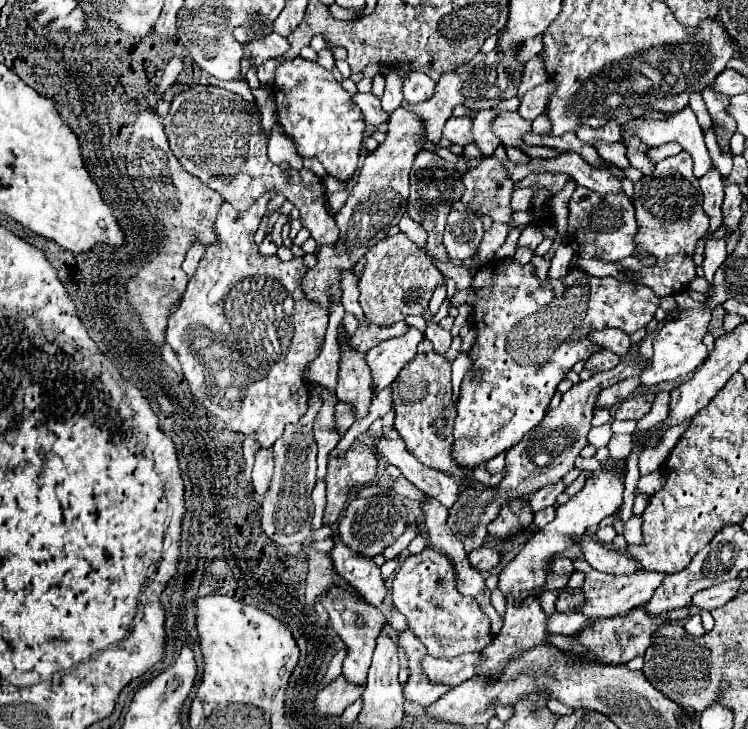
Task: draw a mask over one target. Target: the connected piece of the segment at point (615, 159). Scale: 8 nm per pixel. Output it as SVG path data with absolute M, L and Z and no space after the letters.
M622 141L614 143L614 145L608 145L608 143L598 143L594 145L596 151L600 153L602 159L608 159L612 161L614 165L618 165L620 169L628 169L630 163L628 163L628 157L626 157L626 145Z

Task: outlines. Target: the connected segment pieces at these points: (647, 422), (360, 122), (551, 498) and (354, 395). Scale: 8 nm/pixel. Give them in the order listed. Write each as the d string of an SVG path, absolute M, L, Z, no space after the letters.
M663 391L657 393L656 399L652 405L652 409L637 422L637 426L634 433L632 434L632 438L636 437L636 431L654 427L655 425L660 425L660 423L665 421L666 417L668 417L669 401L669 392Z
M296 57L286 61L276 71L274 97L277 105L277 121L284 132L296 141L296 149L302 157L318 157L328 175L338 179L350 179L358 169L358 155L362 147L364 119L360 109L352 105L350 95L334 79L334 75L318 65Z
M558 481L556 485L548 485L548 487L542 487L540 491L536 491L536 495L530 497L530 507L534 513L550 507L556 503L556 497L564 491L564 483Z
M340 325L338 343L344 353L340 357L336 395L338 395L338 401L352 405L354 417L356 421L360 421L368 415L368 409L372 403L372 383L370 383L372 375L368 371L368 365L364 363L364 355L358 355L352 349L348 349L348 341L344 339L342 325Z

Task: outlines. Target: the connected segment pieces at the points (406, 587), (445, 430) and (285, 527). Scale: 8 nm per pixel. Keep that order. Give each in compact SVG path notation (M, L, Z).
M424 549L400 565L400 571L392 579L392 601L406 617L408 629L424 643L432 657L454 659L466 653L480 653L494 641L490 619L474 597L466 597L458 591L454 569L440 551Z
M424 339L418 347L418 353L412 361L404 365L400 375L392 383L392 409L396 413L394 427L408 445L408 449L420 459L420 463L440 469L448 475L456 475L458 479L470 479L470 471L462 467L456 469L452 463L450 447L452 447L452 427L456 419L456 411L452 405L452 383L450 383L450 363L440 359L432 349L432 343Z
M312 387L310 391L310 401L308 401L308 411L306 415L296 423L288 425L284 435L274 443L274 477L270 491L262 497L262 507L260 507L260 517L262 517L262 531L266 537L282 547L288 547L292 543L302 543L306 539L325 540L334 536L339 536L338 529L331 529L322 526L319 530L312 530L312 489L316 483L316 439L314 439L314 419L322 407L322 397L320 397L320 387Z

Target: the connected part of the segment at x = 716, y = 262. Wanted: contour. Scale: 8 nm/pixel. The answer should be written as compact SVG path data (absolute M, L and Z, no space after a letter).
M708 239L706 247L704 247L702 269L704 269L704 277L710 283L712 283L716 269L724 263L724 259L726 259L726 241L724 239Z

